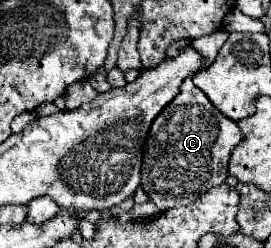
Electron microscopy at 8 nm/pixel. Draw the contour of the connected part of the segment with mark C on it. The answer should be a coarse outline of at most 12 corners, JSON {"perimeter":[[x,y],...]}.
{"perimeter":[[191,79],[157,115],[141,187],[169,209],[225,183],[239,125]]}

